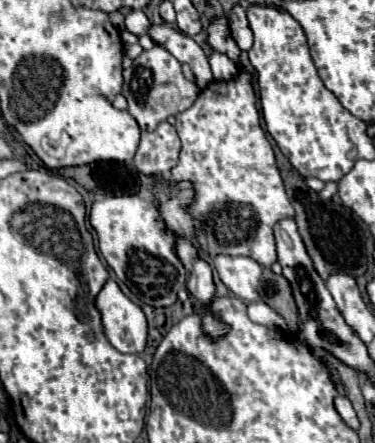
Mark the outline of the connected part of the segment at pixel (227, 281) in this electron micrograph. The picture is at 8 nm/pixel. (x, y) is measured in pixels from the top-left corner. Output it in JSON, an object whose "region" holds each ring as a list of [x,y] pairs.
{"region":[[[215,257],[213,265],[223,285],[243,301],[259,301],[263,267],[249,257]]]}

